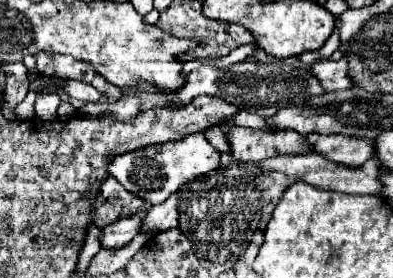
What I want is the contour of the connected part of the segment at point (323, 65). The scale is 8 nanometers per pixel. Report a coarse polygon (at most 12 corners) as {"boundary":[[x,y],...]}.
{"boundary":[[320,60],[312,74],[324,92],[352,88],[348,62]]}

